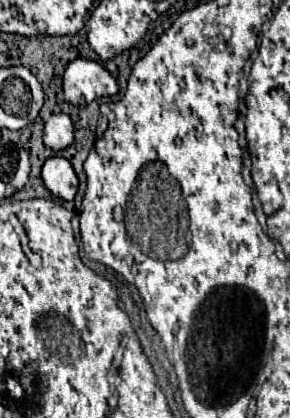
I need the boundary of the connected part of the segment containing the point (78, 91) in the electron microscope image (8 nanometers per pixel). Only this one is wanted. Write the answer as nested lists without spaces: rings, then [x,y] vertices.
[[[77,58],[67,66],[63,74],[63,92],[67,102],[85,106],[95,98],[117,94],[119,86],[103,64],[87,58]]]

